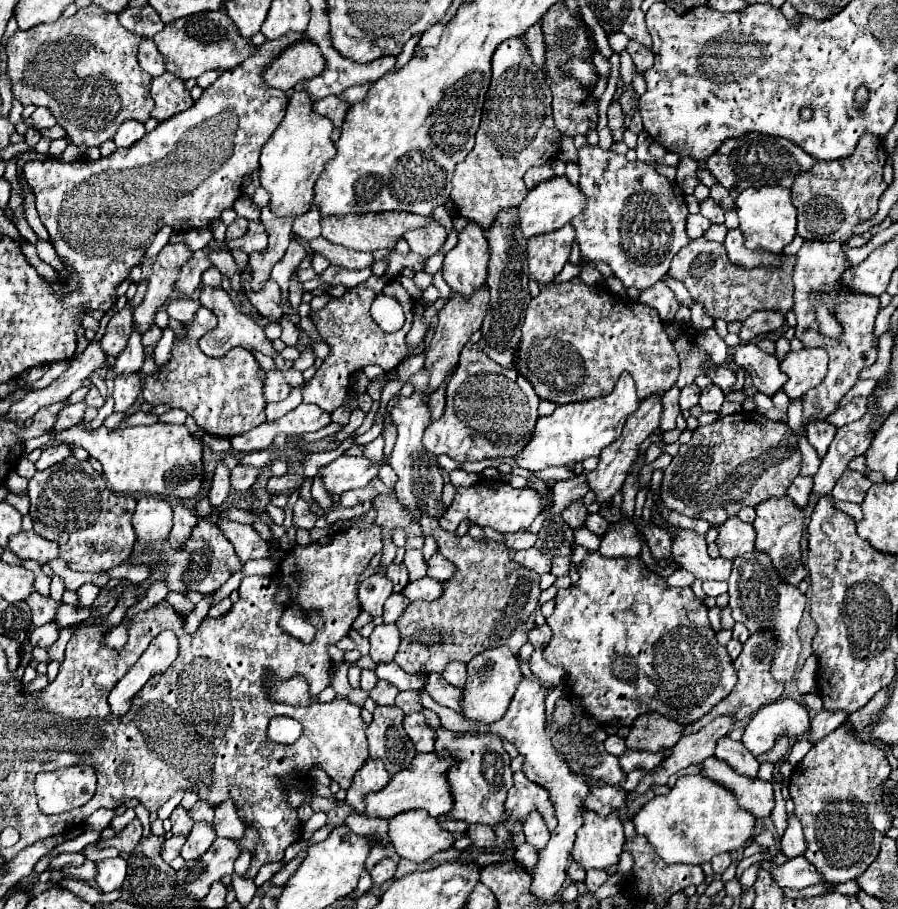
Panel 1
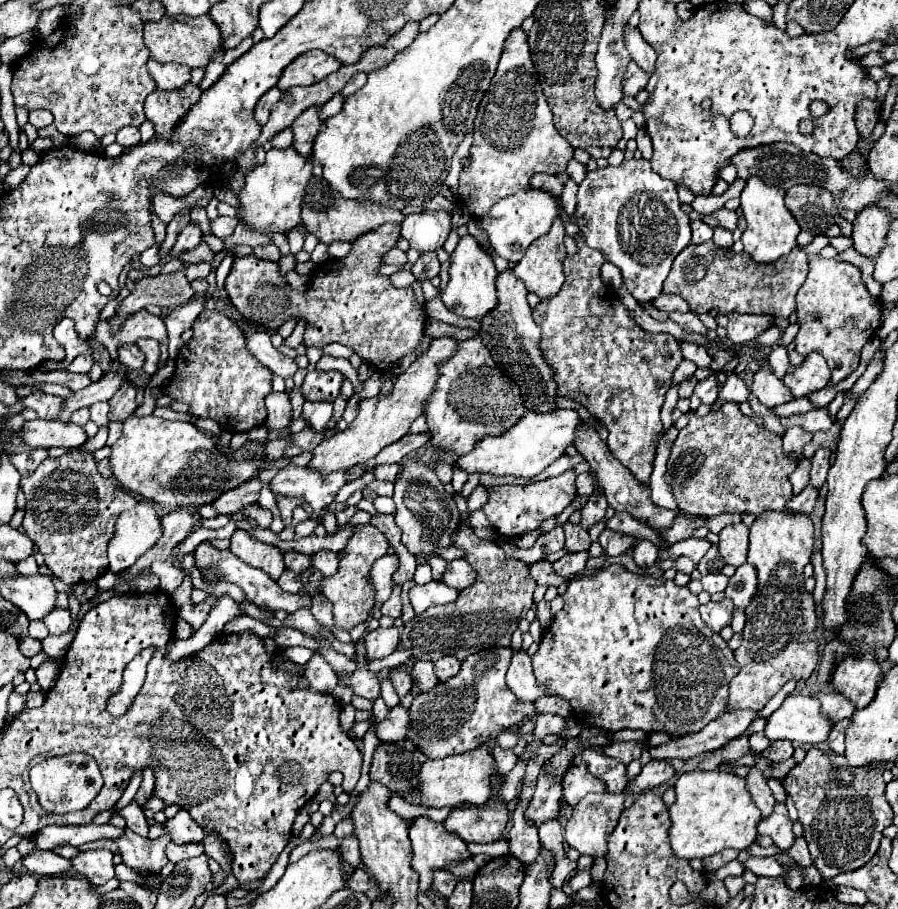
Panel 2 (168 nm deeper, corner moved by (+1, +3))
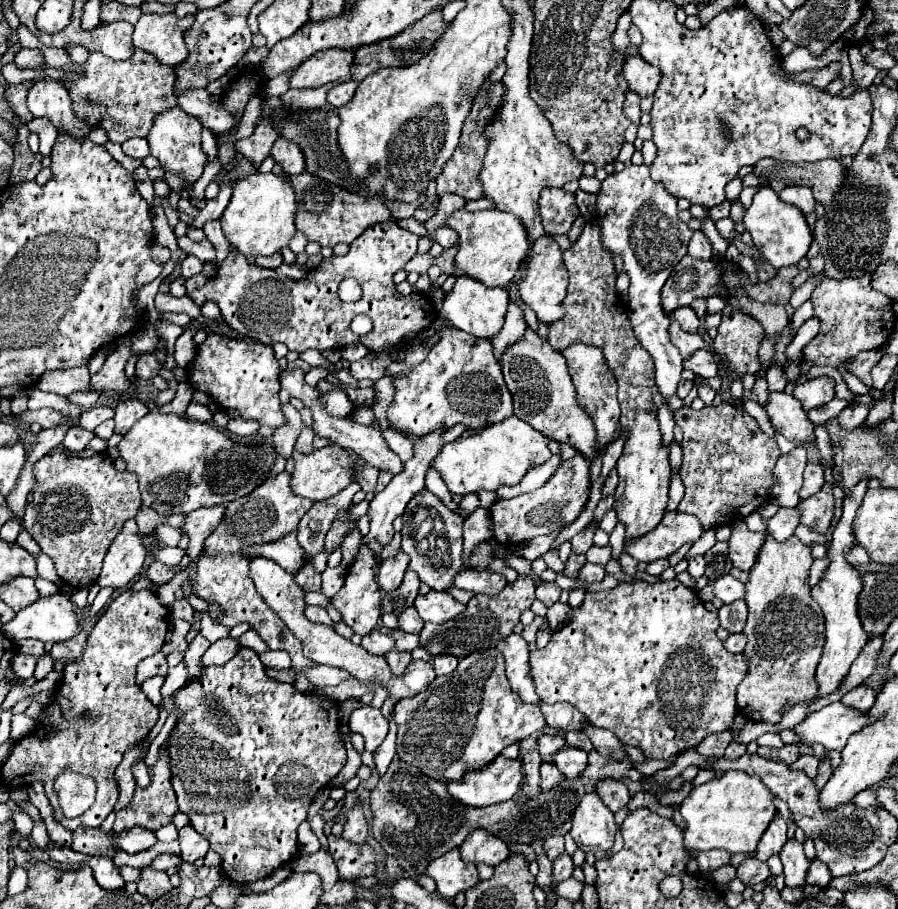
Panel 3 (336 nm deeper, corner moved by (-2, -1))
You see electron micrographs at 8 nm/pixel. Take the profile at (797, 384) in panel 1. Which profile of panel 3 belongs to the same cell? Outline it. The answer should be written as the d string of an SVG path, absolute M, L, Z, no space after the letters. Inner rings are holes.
M815 377L795 387L793 397L801 401L805 411L819 409L835 397L835 381L831 377Z

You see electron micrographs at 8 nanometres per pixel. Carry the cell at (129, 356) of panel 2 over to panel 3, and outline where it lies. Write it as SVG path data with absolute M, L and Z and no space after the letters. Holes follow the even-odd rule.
M143 353L139 355L139 361L137 361L137 377L139 379L153 379L155 375L159 375L159 369L163 367L163 363L155 357L155 355L149 355L149 353Z

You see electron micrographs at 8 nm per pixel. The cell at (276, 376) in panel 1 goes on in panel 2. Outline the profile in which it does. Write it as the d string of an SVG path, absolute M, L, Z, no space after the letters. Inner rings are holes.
M268 393L266 399L266 409L268 409L268 419L266 419L266 427L268 429L278 429L278 431L288 431L290 425L290 413L292 413L292 405L286 393Z

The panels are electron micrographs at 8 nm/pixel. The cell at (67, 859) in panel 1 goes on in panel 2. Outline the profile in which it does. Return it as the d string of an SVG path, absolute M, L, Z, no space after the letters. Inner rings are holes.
M32 851L22 859L24 867L38 877L60 877L72 869L72 861L54 851Z

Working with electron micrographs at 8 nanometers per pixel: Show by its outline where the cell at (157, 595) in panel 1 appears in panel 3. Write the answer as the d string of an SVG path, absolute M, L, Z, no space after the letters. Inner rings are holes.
M129 519L103 559L103 569L97 579L99 587L111 587L115 591L125 589L141 573L147 553L137 531L135 519Z

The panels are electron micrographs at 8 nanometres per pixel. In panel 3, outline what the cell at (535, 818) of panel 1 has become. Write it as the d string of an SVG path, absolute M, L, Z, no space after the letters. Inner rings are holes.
M545 757L543 763L541 763L541 789L549 791L559 781L563 781L563 773L555 767L555 763L553 763L551 757Z

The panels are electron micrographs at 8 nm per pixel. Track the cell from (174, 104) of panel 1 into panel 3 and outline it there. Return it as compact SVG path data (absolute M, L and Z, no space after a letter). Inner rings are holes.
M173 107L161 115L155 117L155 125L147 137L149 141L149 153L159 161L159 165L175 175L183 175L185 187L191 191L195 181L203 175L203 167L207 161L207 155L201 151L201 131L203 127L199 121L179 107Z

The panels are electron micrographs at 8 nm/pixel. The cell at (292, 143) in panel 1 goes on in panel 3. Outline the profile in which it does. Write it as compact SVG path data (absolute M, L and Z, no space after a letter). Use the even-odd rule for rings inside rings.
M273 173L249 175L235 183L231 203L221 217L221 229L231 247L241 255L273 255L279 253L295 235L295 193L287 179Z

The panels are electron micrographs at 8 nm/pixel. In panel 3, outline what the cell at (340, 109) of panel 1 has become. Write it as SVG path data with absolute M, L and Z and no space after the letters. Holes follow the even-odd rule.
M277 139L273 149L271 149L271 159L275 163L281 165L283 173L291 173L291 175L299 175L305 171L305 163L303 163L303 153L299 151L299 147L291 141L285 139Z

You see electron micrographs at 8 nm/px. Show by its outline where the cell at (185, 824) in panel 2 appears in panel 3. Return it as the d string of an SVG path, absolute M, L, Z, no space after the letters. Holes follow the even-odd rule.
M189 825L179 831L179 843L181 843L181 859L187 863L203 859L209 851L207 839L203 839L203 835L193 831Z

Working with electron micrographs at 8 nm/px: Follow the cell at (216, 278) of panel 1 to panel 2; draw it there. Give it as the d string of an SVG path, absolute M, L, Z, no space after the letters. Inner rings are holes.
M196 263L196 265L190 265L188 271L186 271L186 277L192 281L192 279L200 279L200 277L208 277L208 273L212 271L212 265L210 263Z

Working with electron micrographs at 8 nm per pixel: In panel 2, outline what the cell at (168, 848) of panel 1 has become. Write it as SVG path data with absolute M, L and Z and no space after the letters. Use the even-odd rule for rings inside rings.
M128 829L120 839L114 839L122 853L122 861L138 873L158 873L166 863L166 845L170 843L170 835L162 835L158 839L144 839Z

